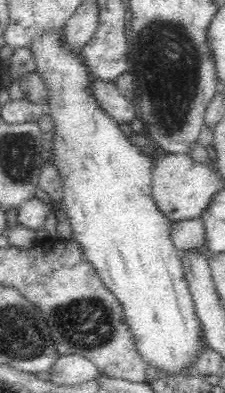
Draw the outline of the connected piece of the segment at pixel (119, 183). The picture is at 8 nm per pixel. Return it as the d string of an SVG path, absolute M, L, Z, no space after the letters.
M64 26L42 27L41 31L29 40L27 47L29 52L31 52L33 61L36 63L35 73L40 76L45 88L47 116L50 116L52 122L54 122L52 141L47 146L47 154L52 154L52 156L47 158L59 173L61 183L63 184L62 205L64 205L64 209L66 209L66 214L71 224L71 230L73 232L72 240L78 241L78 244L82 247L82 251L84 251L84 255L86 255L86 259L94 265L94 269L98 271L98 275L100 275L100 279L102 279L104 285L106 285L106 287L116 295L118 301L122 303L122 307L124 307L124 311L126 311L127 324L131 327L131 331L135 334L135 338L137 339L137 344L139 344L137 348L139 348L139 352L143 355L143 358L149 362L149 365L154 367L160 375L172 374L172 372L175 372L175 374L176 372L189 372L190 374L194 374L194 360L196 360L198 356L196 352L205 347L202 328L200 327L200 320L195 313L192 295L184 278L181 257L178 255L169 237L170 220L158 209L158 205L156 205L152 194L153 165L149 153L145 151L145 149L136 146L136 144L128 138L129 136L127 136L128 134L126 134L125 128L100 107L100 102L96 99L94 87L92 87L92 84L94 84L98 78L92 74L90 67L88 67L86 61L84 61L84 57L80 55L81 48L72 49L72 47L70 47L68 35L64 35Z

